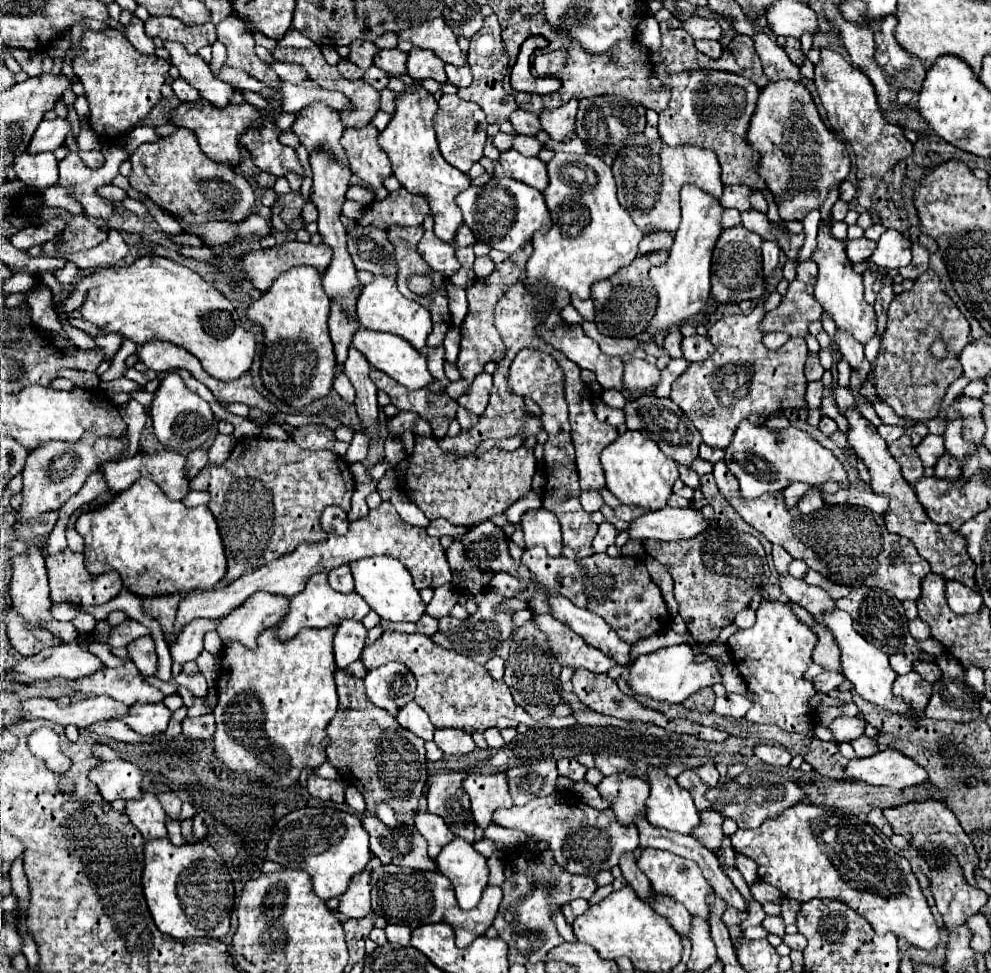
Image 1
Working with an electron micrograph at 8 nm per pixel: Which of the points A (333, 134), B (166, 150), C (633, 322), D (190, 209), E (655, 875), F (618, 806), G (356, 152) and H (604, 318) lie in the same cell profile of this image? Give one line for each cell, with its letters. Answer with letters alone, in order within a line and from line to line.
A
B D
C H
E
F
G

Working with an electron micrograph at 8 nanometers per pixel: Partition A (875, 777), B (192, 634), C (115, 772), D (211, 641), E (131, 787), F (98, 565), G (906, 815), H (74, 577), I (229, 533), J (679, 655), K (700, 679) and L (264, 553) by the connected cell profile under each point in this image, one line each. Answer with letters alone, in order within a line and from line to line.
A
B
C E
D
F
G
H
I L
J K

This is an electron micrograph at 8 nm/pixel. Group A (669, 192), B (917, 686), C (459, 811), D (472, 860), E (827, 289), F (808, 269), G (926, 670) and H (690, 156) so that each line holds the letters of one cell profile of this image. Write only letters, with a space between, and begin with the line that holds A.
A H
B
C
D
E
F
G

